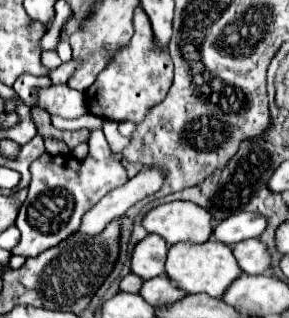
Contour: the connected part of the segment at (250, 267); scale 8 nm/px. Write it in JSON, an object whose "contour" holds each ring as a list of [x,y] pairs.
{"contour":[[[257,238],[253,240],[245,240],[245,242],[237,242],[231,246],[237,264],[241,266],[241,272],[245,274],[269,274],[269,266],[271,266],[271,258],[269,252],[265,248],[263,242],[259,242]]]}

